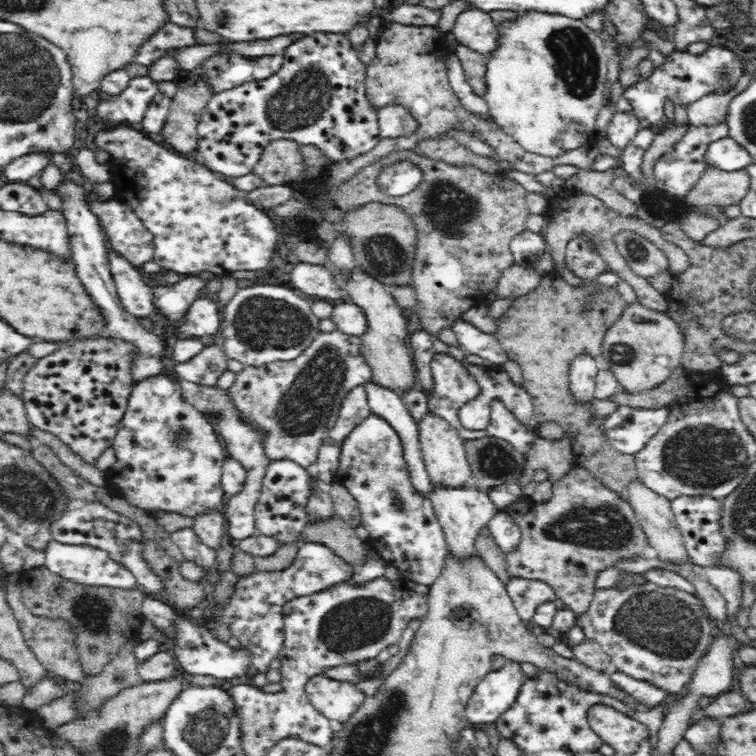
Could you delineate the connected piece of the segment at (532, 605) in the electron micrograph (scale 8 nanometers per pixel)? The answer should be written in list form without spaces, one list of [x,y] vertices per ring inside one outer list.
[[[513,578],[513,581],[506,585],[518,615],[526,623],[533,619],[540,604],[547,601],[558,602],[552,588],[540,581]]]

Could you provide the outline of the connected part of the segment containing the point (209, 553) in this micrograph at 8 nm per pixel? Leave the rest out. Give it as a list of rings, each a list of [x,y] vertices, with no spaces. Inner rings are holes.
[[[186,526],[186,528],[178,528],[171,532],[172,540],[183,551],[185,560],[195,560],[200,566],[211,568],[218,554],[218,546],[210,546],[200,540],[195,530]]]

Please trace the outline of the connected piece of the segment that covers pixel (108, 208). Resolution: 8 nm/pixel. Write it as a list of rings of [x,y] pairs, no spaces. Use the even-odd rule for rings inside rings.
[[[90,192],[85,194],[83,202],[98,219],[98,223],[103,228],[102,230],[106,231],[108,236],[112,236],[111,247],[116,250],[117,254],[127,259],[138,269],[140,269],[142,264],[155,258],[155,234],[148,230],[147,226],[144,226],[143,219],[127,203],[117,197],[101,202]]]

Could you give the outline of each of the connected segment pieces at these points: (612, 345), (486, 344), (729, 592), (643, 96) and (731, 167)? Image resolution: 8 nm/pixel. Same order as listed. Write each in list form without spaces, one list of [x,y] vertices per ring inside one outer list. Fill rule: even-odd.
[[[638,301],[628,302],[620,318],[607,331],[599,362],[614,373],[619,385],[622,385],[627,392],[648,390],[661,385],[675,368],[681,367],[684,346],[684,337],[680,327],[666,312],[652,310]]]
[[[455,319],[453,329],[456,335],[457,343],[469,353],[481,356],[494,364],[503,364],[508,361],[507,354],[500,346],[496,337],[474,328],[468,322]]]
[[[703,566],[702,570],[704,570],[706,579],[714,585],[726,600],[727,612],[736,618],[742,602],[743,582],[740,574],[730,570],[730,568],[724,568],[724,566]],[[714,574],[716,574],[716,578],[712,580]]]
[[[722,46],[709,47],[707,51],[699,55],[684,52],[671,52],[664,56],[664,62],[660,66],[655,66],[652,74],[636,84],[628,86],[623,91],[623,98],[630,102],[632,109],[638,119],[648,120],[654,126],[660,126],[666,123],[668,119],[664,118],[664,102],[670,100],[672,106],[691,105],[696,100],[707,97],[714,93],[727,93],[738,84],[740,76],[744,76],[744,64],[741,53],[737,50]],[[720,68],[727,70],[727,77],[720,79],[718,72]]]
[[[727,137],[711,142],[704,161],[707,169],[712,168],[722,172],[742,170],[752,164],[744,148]]]

